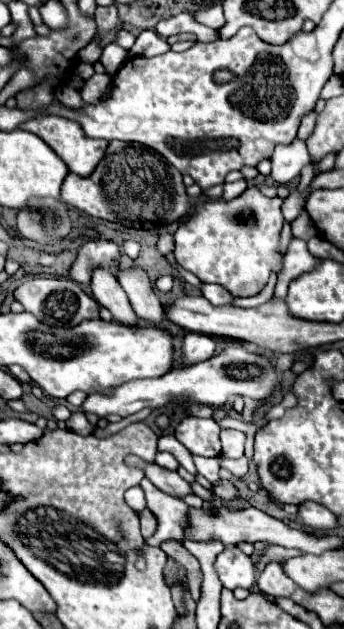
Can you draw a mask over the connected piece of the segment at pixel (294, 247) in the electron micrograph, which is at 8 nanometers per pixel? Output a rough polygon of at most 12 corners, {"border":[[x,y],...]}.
{"border":[[292,238],[274,298],[286,298],[288,284],[312,272],[318,258],[300,238]]}

